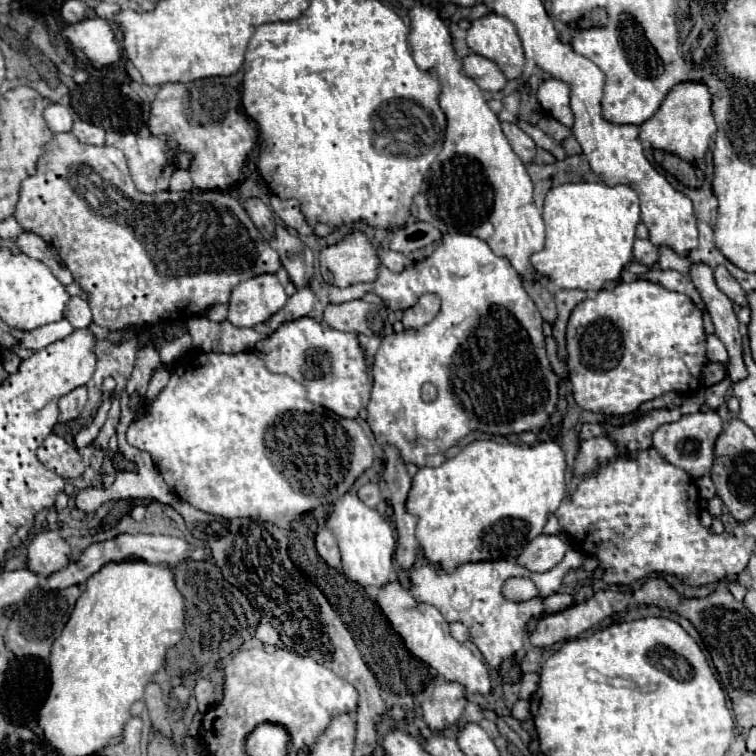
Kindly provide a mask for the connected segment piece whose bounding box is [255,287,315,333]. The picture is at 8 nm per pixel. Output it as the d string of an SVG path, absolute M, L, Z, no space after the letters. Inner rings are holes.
M309 287L297 289L297 293L287 299L287 303L283 305L283 309L279 309L269 321L265 321L261 325L255 325L255 329L259 333L273 333L283 323L307 317L309 311L311 311L311 307L313 307L313 303L315 303L315 295L313 295L313 291Z

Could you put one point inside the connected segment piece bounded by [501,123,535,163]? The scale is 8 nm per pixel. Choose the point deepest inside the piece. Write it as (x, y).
(522, 144)

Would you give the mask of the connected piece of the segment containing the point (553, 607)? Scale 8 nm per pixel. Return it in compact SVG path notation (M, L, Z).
M555 593L549 597L543 597L543 605L545 605L545 613L553 615L553 613L559 613L559 611L565 611L567 607L571 607L573 597L567 593Z

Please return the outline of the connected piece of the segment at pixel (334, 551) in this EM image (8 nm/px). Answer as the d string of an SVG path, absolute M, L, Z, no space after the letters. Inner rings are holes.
M321 529L317 533L315 545L317 545L317 553L325 559L325 563L329 567L333 567L333 569L341 567L341 555L339 555L339 549L337 549L337 541L335 541L335 537L329 529Z

